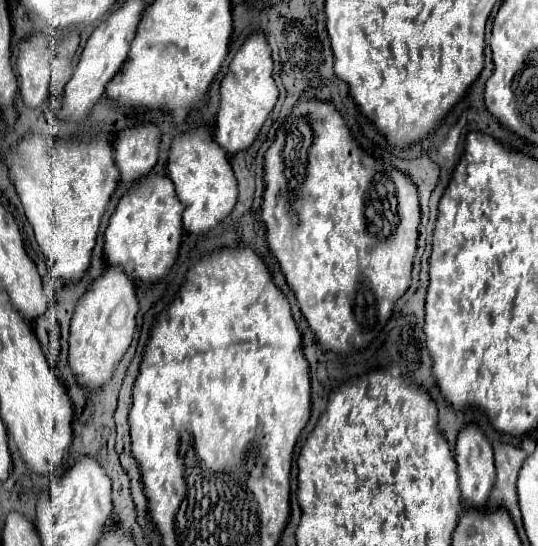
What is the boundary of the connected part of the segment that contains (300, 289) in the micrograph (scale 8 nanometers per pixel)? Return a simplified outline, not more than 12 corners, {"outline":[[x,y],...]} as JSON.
{"outline":[[328,101],[266,151],[262,221],[316,341],[410,287],[416,185]]}

